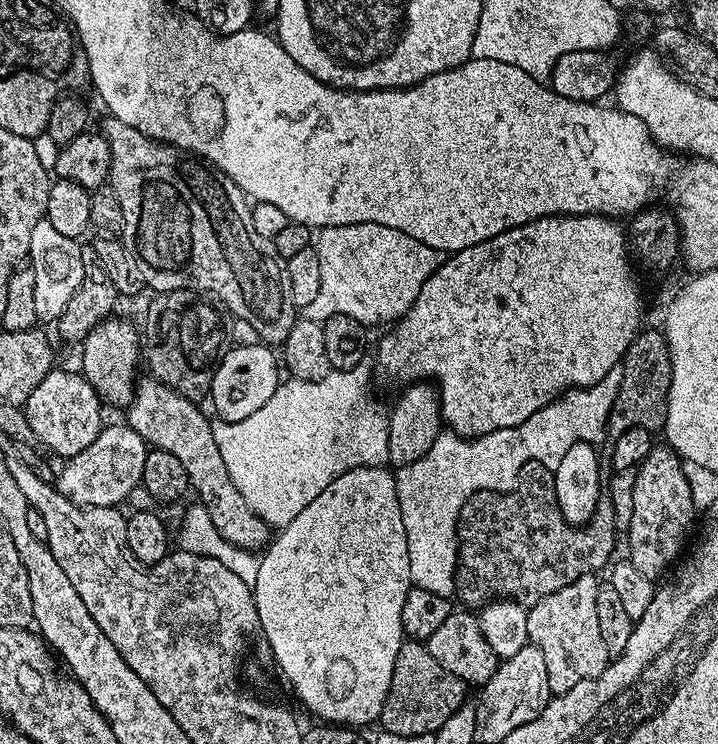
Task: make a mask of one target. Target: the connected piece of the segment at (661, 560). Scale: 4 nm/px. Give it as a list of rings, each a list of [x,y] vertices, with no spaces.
[[[656,446],[636,469],[634,514],[630,518],[626,536],[627,559],[634,566],[634,570],[638,570],[638,574],[659,578],[668,567],[671,569],[681,559],[685,551],[684,543],[688,540],[688,531],[692,528],[692,519],[698,515],[698,509],[691,496],[684,463],[671,448]]]

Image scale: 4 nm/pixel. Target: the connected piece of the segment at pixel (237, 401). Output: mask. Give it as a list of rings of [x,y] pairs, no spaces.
[[[259,343],[252,346],[232,346],[224,353],[218,370],[214,374],[210,404],[216,407],[216,416],[227,424],[242,422],[242,418],[250,418],[254,410],[258,410],[270,399],[270,394],[282,383],[282,368],[271,347]]]

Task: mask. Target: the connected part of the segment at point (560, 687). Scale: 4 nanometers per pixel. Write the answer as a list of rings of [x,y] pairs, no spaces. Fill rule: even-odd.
[[[595,575],[578,578],[570,582],[570,586],[562,586],[562,590],[528,608],[528,639],[542,650],[542,658],[546,658],[546,675],[550,678],[550,690],[554,694],[568,692],[578,686],[578,682],[598,678],[610,663],[606,642],[602,642],[598,627],[596,603],[601,581],[596,579]]]

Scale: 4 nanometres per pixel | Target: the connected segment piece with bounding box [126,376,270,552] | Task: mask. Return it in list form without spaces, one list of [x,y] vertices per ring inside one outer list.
[[[153,376],[141,377],[137,381],[135,398],[129,404],[126,424],[152,448],[166,450],[173,454],[186,469],[189,487],[197,494],[197,501],[203,505],[222,538],[248,551],[259,551],[270,540],[270,528],[258,518],[242,494],[238,493],[222,459],[221,450],[214,439],[213,423],[207,419],[195,401],[178,394],[168,384]]]

